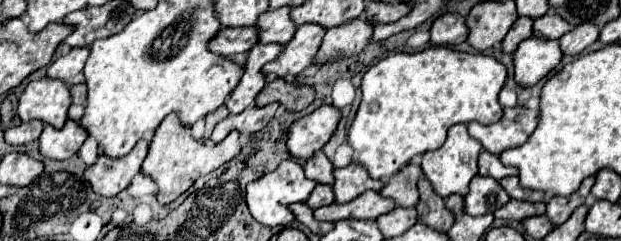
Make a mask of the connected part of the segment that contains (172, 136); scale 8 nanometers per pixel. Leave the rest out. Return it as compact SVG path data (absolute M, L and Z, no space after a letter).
M167 115L167 119L163 119L163 123L157 127L151 143L149 143L149 153L143 161L141 173L149 175L155 183L157 183L157 201L161 205L169 205L171 201L175 201L181 193L185 193L201 175L207 175L211 171L215 171L217 167L221 167L223 163L231 161L233 157L237 157L241 151L241 143L239 143L239 133L233 131L229 133L221 143L213 145L213 143L199 143L191 137L191 131L185 127L179 127L179 119L175 119L175 115Z

